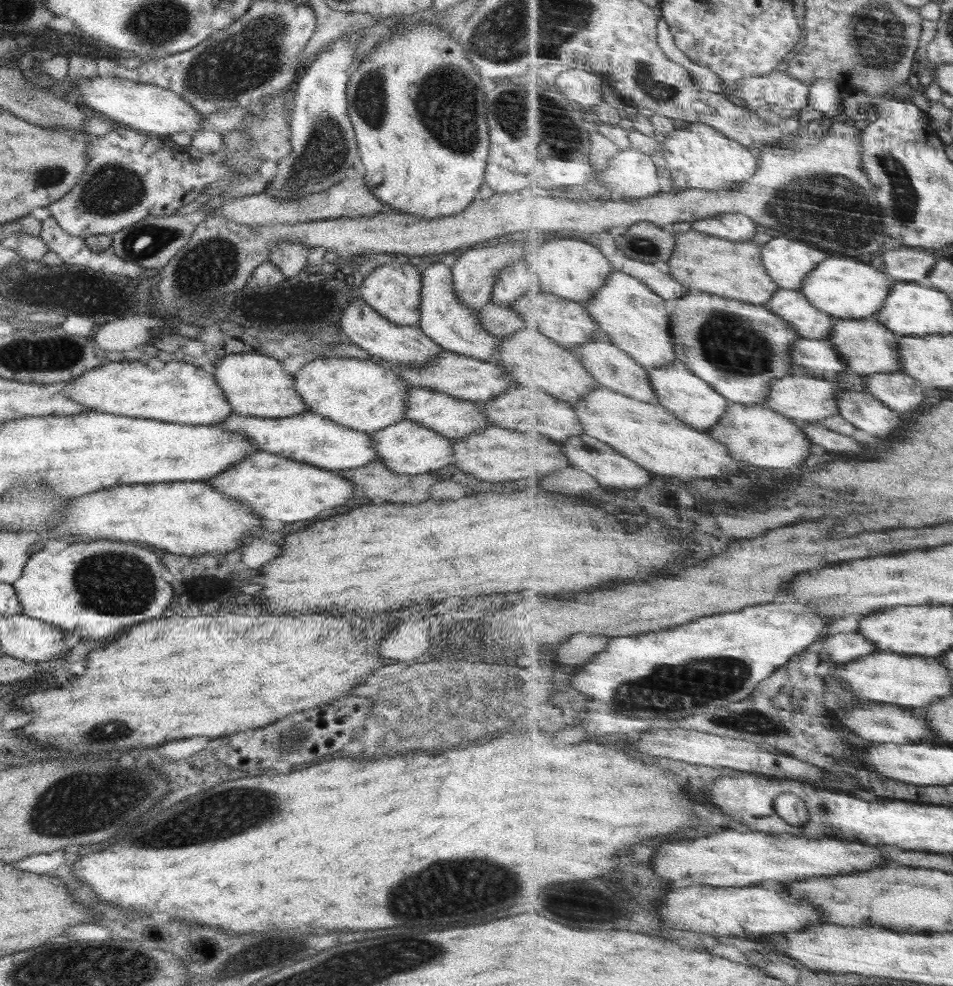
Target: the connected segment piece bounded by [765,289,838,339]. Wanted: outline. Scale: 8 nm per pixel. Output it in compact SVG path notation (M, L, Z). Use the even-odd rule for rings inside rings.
M781 289L765 305L789 320L804 338L828 339L838 322L833 314L816 308L800 289Z

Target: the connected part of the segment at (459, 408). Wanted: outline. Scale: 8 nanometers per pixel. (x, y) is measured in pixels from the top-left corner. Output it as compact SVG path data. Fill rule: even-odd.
M410 388L405 408L407 408L404 413L406 419L413 420L426 428L431 428L434 432L452 440L464 438L478 429L492 425L487 420L487 416L481 413L481 408L477 402L460 400L445 392L436 392L429 388Z

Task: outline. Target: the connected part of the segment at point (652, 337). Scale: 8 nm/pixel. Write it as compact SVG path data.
M616 270L614 274L609 276L608 283L601 288L600 295L584 302L584 305L592 312L593 319L601 325L607 337L620 348L629 352L640 364L648 368L663 367L677 359L676 340L673 339L672 313L668 313L666 299L641 278Z

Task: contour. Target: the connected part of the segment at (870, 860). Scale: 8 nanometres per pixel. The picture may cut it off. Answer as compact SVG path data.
M728 829L722 834L714 834L714 836L702 838L702 840L684 838L684 840L664 844L662 848L658 848L652 863L655 872L672 880L671 884L674 886L690 887L692 884L698 884L730 888L730 886L750 886L750 884L758 884L758 882L764 882L764 880L796 883L806 880L806 878L812 878L812 876L828 876L828 874L830 876L840 876L844 872L852 874L852 872L872 870L872 868L884 866L884 862L889 860L889 856L884 856L882 848L878 848L878 846L864 844L864 848L854 848L854 844L856 842L838 840L838 838L810 840L810 838L796 838L794 835L771 835L752 830L744 834L744 832L738 832L738 830Z

